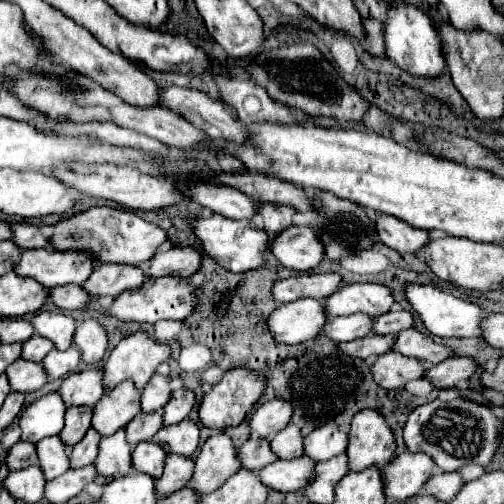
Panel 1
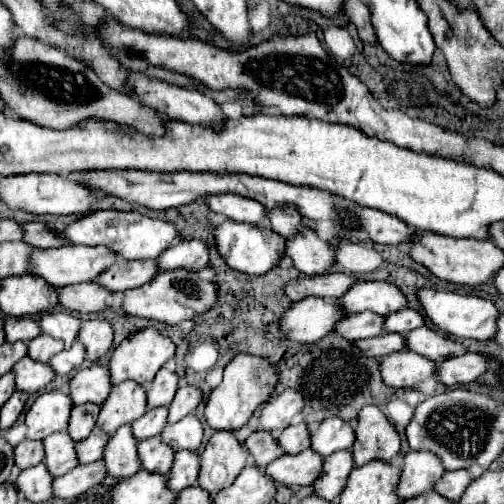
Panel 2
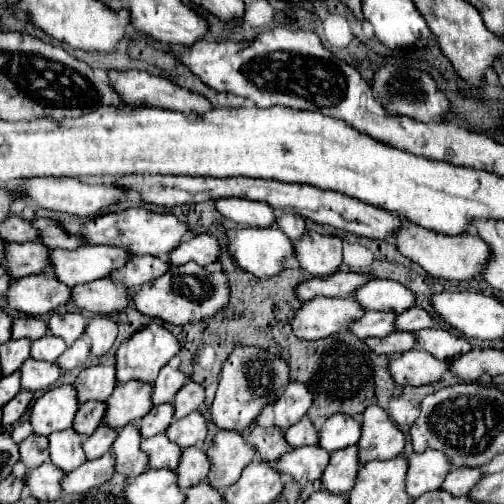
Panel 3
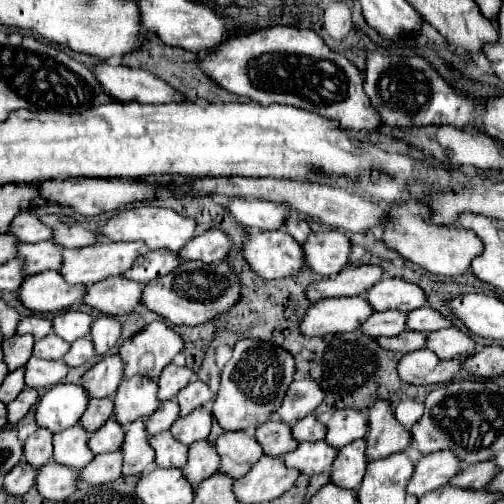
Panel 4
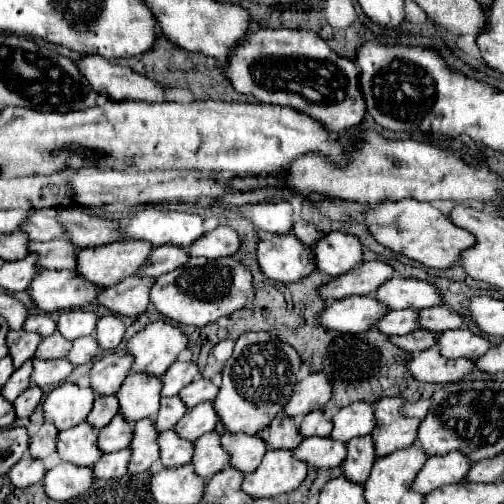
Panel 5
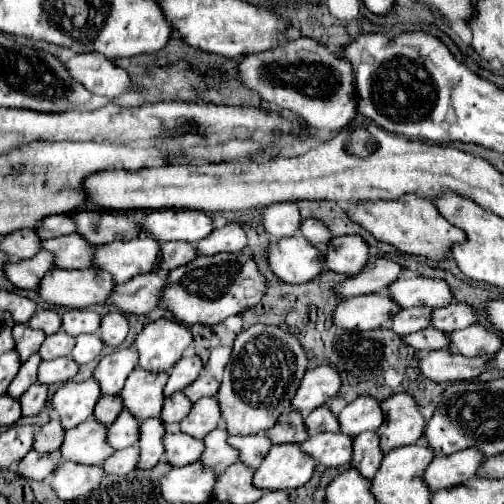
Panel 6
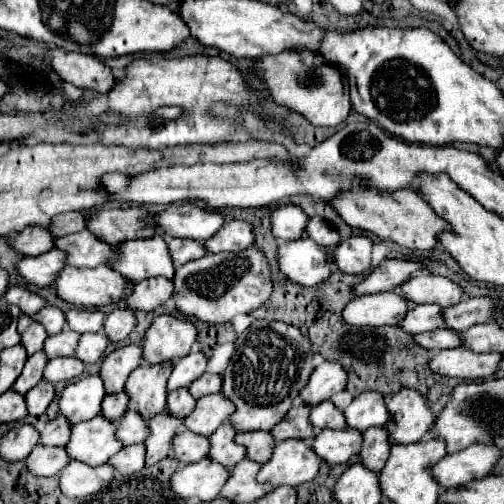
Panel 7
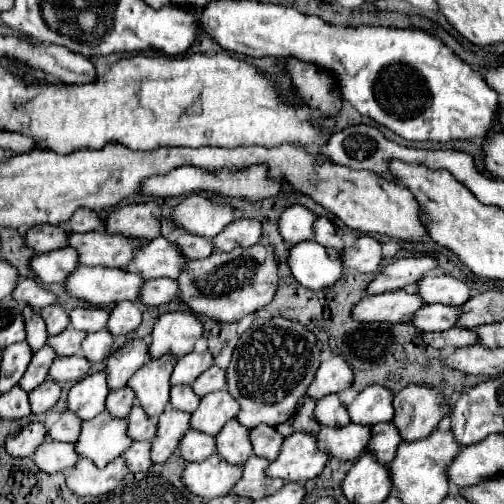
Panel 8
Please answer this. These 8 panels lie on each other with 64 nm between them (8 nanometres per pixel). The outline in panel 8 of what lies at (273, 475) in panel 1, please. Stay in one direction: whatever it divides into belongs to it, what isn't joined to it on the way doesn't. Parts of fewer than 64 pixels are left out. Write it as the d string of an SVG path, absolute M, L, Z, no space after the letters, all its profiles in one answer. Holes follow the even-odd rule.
M348 424L344 428L322 428L318 432L320 448L328 450L332 458L356 460L368 448L372 438L370 426Z

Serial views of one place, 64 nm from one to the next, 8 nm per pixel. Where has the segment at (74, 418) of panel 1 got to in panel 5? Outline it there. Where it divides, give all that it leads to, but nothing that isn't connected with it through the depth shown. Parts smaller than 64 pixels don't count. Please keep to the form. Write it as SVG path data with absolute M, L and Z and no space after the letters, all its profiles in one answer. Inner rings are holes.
M96 396L96 404L94 404L92 412L88 414L88 422L94 428L104 428L118 414L118 410L120 410L120 406L118 406L116 396Z

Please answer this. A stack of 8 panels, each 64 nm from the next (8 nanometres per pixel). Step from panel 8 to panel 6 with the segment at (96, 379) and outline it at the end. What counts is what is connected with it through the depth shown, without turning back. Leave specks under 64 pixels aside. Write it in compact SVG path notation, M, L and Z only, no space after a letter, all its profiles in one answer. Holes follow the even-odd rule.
M94 378L84 382L66 382L54 394L52 406L58 410L62 426L68 430L94 414L94 406L100 396L100 384Z

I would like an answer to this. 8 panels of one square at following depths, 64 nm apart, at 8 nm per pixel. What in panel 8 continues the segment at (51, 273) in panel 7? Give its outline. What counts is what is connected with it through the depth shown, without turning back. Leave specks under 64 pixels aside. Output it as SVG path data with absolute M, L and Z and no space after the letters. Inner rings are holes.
M60 248L52 250L46 254L38 254L32 258L32 270L38 280L44 284L54 284L54 282L66 282L66 278L80 266L78 252L72 248Z

